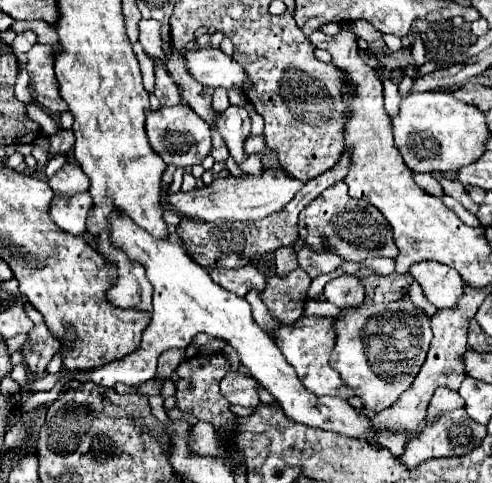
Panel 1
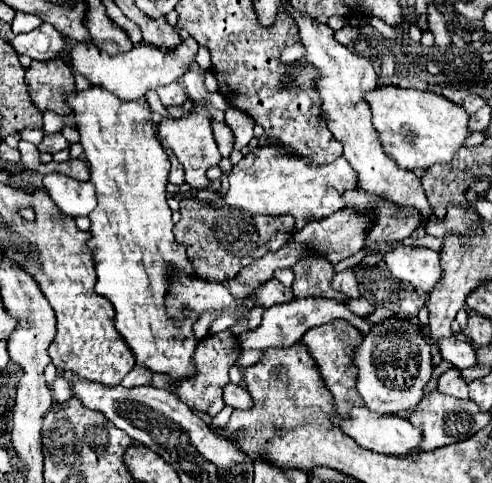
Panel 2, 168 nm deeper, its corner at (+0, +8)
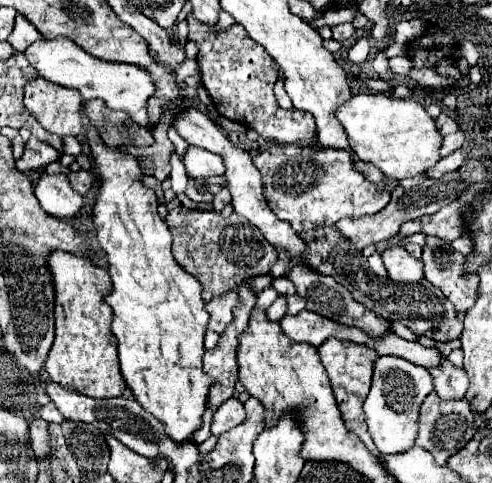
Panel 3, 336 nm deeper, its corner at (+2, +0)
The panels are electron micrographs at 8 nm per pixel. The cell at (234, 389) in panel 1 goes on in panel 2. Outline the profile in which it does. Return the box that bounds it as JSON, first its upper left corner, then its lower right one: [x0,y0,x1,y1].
[223,382,253,410]

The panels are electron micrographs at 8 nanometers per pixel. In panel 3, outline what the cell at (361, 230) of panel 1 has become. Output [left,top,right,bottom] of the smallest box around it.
[399,202,465,240]

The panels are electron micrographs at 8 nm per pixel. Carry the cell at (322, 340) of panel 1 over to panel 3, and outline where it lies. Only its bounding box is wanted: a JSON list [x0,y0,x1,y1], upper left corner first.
[317,338,379,456]

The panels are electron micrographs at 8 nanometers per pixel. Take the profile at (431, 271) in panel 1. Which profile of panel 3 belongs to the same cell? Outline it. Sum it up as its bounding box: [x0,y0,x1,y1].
[383,246,425,284]

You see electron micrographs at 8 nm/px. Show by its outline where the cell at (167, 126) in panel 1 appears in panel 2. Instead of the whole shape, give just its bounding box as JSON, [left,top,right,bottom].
[157,112,221,190]

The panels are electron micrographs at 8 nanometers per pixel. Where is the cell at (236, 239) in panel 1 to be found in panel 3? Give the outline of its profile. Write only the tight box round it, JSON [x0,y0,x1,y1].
[165,206,279,302]

